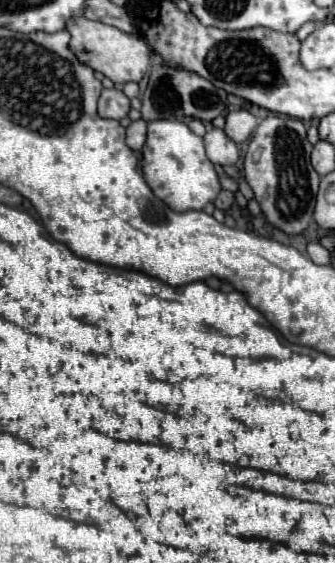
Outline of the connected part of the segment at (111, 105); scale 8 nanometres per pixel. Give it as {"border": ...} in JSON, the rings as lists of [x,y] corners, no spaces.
{"border":[[[103,89],[99,99],[99,115],[105,119],[123,119],[131,109],[129,97],[121,89]]]}

